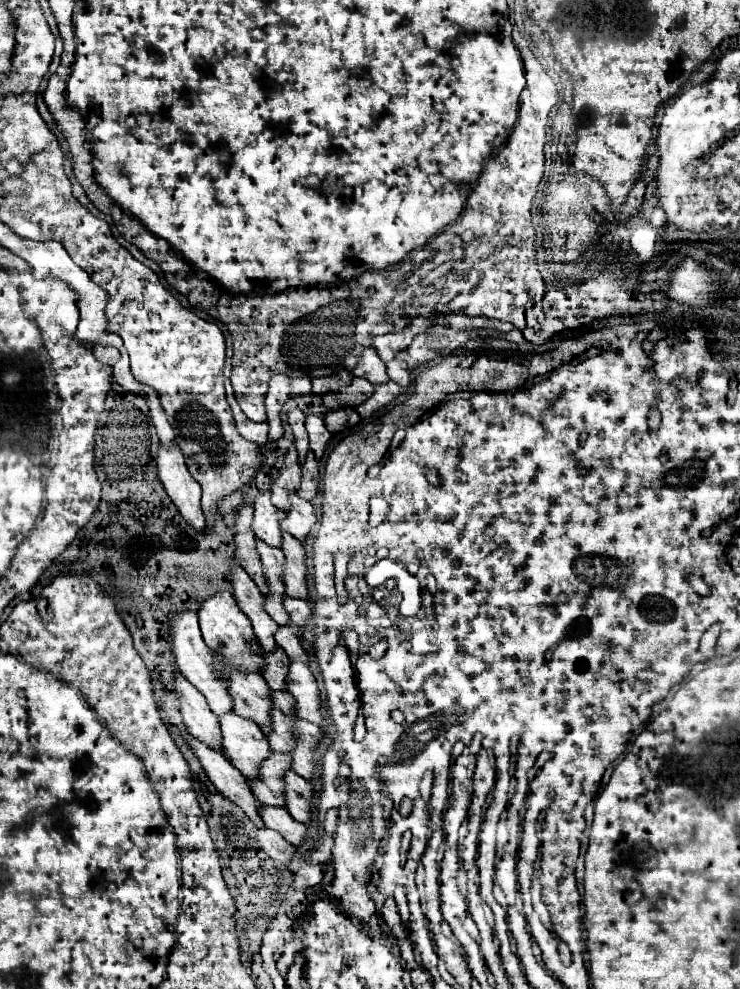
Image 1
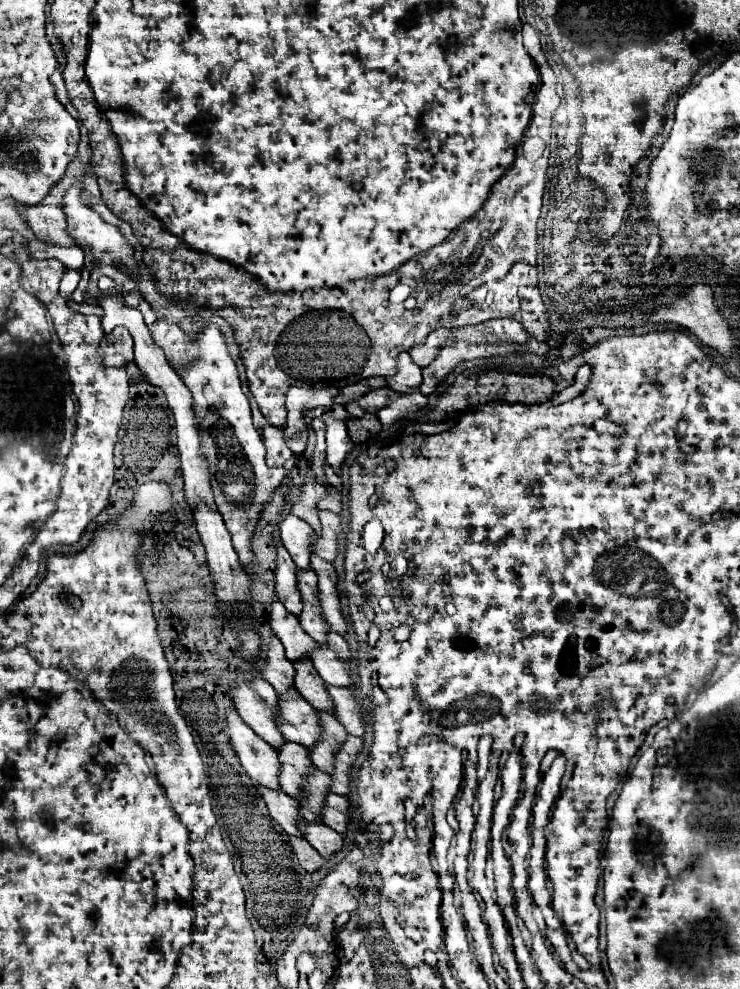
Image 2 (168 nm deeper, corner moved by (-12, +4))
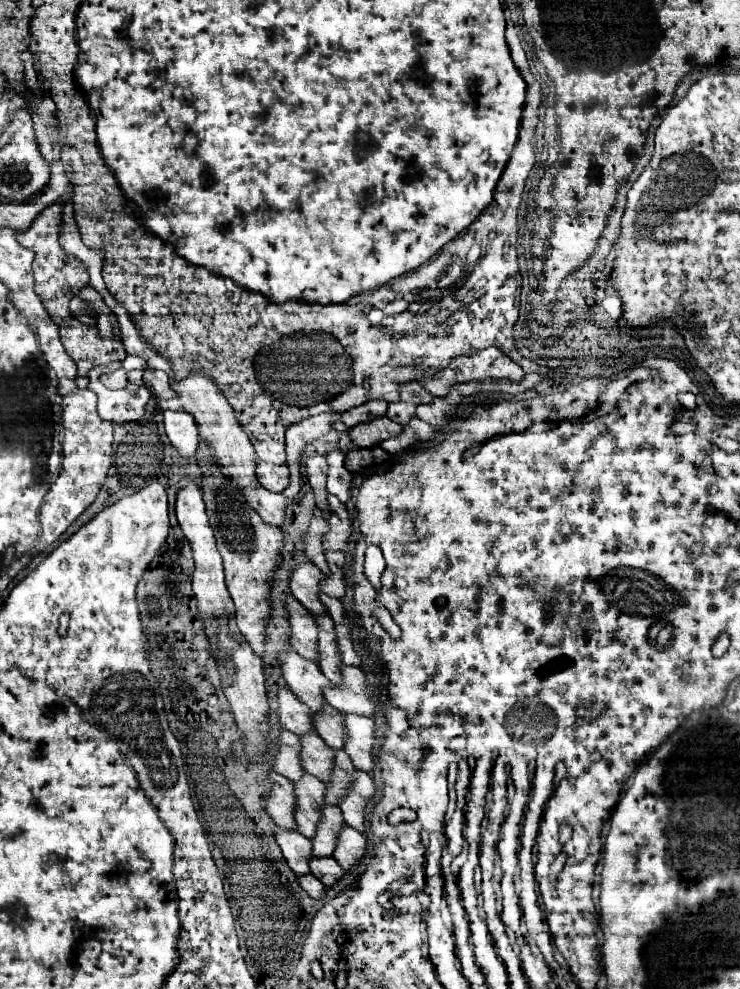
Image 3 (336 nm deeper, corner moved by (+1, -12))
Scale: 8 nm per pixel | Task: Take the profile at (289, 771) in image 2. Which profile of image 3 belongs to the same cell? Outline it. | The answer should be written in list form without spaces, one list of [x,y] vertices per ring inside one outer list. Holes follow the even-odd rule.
[[[305,774],[303,780],[295,784],[295,792],[297,792],[295,808],[297,828],[303,836],[313,840],[317,820],[321,820],[321,804],[325,804],[325,784],[319,782],[315,776]]]

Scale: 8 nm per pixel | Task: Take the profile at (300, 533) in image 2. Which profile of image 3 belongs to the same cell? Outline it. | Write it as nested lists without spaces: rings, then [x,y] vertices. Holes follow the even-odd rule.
[[[301,562],[291,574],[291,594],[309,610],[309,612],[325,612],[327,608],[319,600],[319,584],[325,580],[325,574],[319,572],[311,562]]]

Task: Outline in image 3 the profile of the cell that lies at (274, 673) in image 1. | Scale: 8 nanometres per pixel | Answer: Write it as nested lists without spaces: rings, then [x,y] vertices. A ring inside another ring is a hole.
[[[325,704],[325,710],[321,714],[315,714],[315,728],[317,734],[331,746],[331,748],[343,748],[345,746],[345,724],[341,724],[341,712],[333,706]]]

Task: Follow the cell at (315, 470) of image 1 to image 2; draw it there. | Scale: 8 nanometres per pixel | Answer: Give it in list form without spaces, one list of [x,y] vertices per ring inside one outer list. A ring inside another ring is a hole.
[[[328,464],[324,466],[324,474],[326,474],[326,496],[318,502],[318,508],[338,514],[342,510],[342,480]]]

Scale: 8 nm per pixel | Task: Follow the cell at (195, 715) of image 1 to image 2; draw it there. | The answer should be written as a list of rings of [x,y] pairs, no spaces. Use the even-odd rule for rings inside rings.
[[[234,708],[226,712],[226,734],[228,742],[236,752],[240,766],[246,774],[266,788],[280,788],[278,786],[278,756],[276,750],[264,742],[260,736],[252,732],[250,726],[242,724],[242,718]]]

